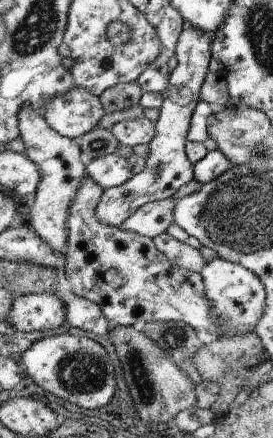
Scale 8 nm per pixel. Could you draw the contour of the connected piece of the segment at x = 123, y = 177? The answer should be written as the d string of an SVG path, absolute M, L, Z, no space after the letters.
M118 153L97 159L88 167L88 173L106 190L125 185L136 177L130 159Z

